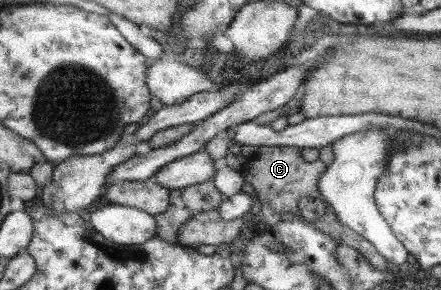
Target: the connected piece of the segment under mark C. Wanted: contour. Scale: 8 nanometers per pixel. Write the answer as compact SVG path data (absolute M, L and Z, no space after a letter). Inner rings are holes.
M282 146L262 147L253 157L246 158L243 164L237 166L243 182L254 189L260 204L262 220L270 227L278 224L285 212L293 218L303 220L298 213L296 202L301 197L319 198L316 182L325 168L326 165L320 160L304 162L300 158L300 149Z

